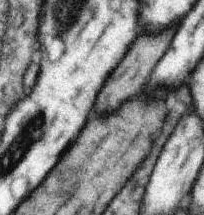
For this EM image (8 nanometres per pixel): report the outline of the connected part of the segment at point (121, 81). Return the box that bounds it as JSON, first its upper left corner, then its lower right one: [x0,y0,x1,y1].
[95,29,175,111]

